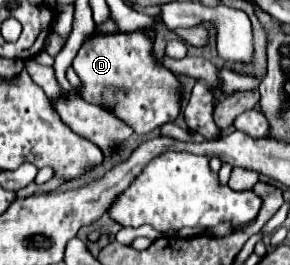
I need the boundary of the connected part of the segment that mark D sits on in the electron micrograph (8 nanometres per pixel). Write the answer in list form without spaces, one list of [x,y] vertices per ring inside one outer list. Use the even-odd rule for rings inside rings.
[[[143,31],[91,35],[79,49],[77,57],[73,59],[73,65],[75,73],[83,81],[83,89],[77,91],[87,103],[99,105],[103,99],[111,99],[113,89],[127,91],[117,97],[117,107],[113,107],[113,113],[125,123],[129,123],[135,133],[149,133],[179,115],[181,85],[169,69],[161,67],[151,57],[151,41]]]

